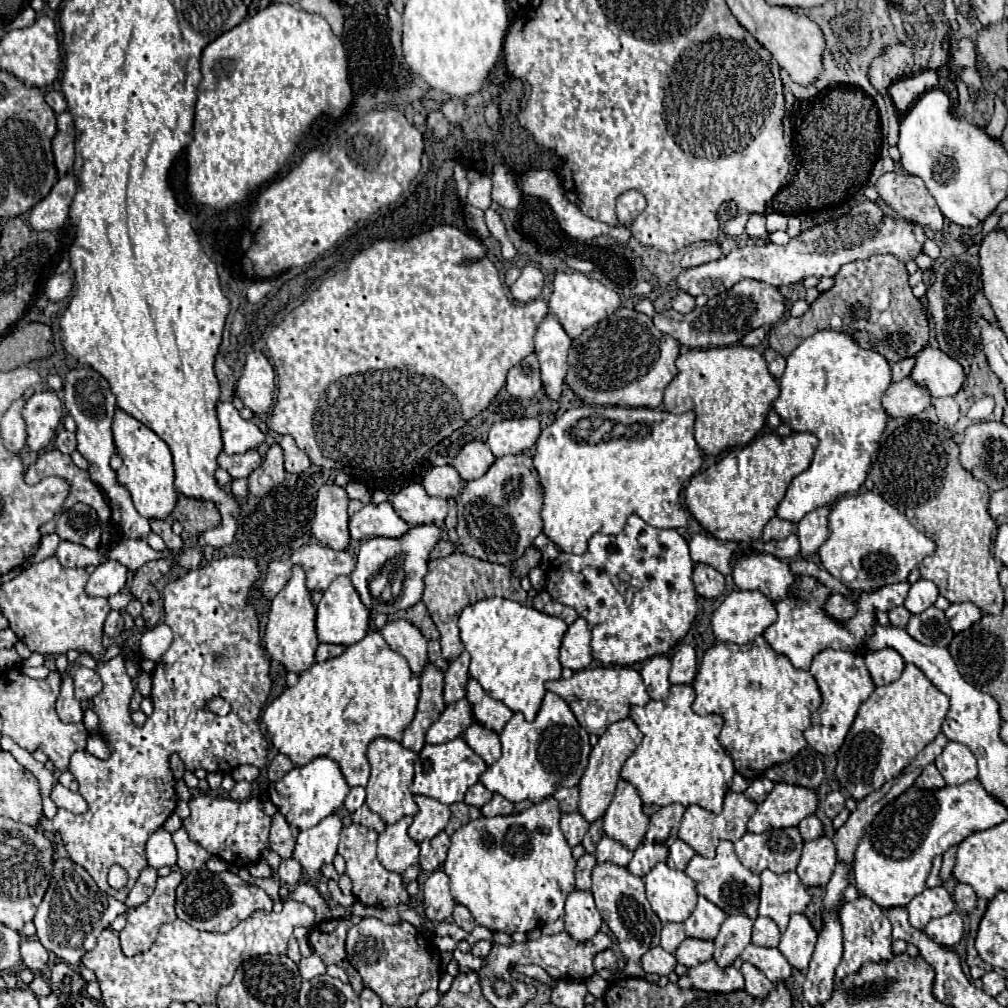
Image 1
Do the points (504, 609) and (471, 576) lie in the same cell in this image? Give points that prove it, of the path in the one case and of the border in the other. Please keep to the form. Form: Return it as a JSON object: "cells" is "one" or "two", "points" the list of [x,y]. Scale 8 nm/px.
{"cells":"two","points":[[464,650],[463,642],[459,637],[457,621],[461,611],[467,605],[493,597],[502,597],[517,603],[525,603]]}

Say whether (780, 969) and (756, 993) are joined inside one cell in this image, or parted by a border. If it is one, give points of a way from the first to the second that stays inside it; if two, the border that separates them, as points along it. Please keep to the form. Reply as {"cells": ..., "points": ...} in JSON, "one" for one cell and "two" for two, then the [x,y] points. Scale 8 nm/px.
{"cells":"two","points":[[741,962],[751,963],[751,965],[757,967],[775,985]]}

